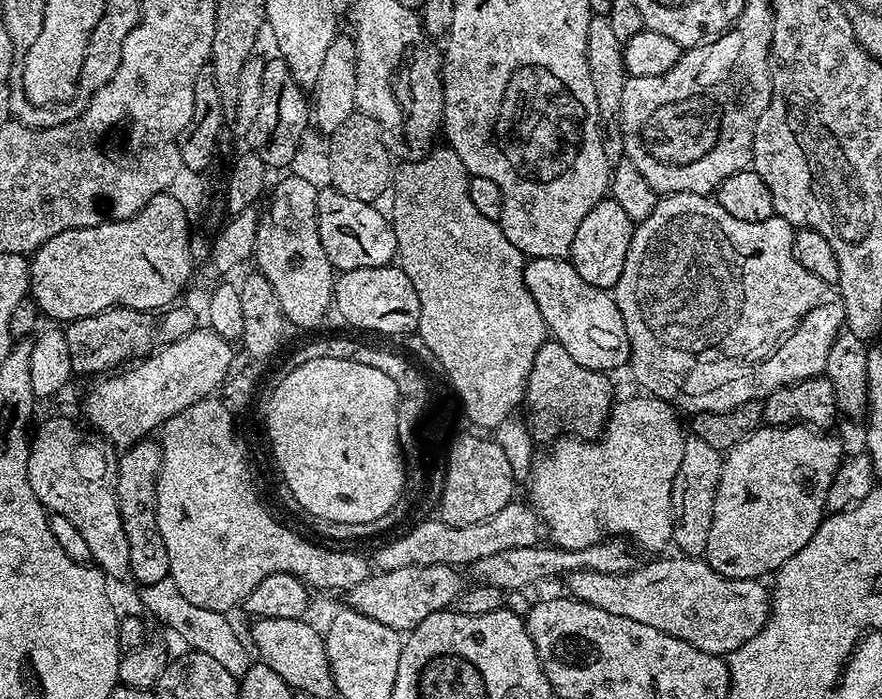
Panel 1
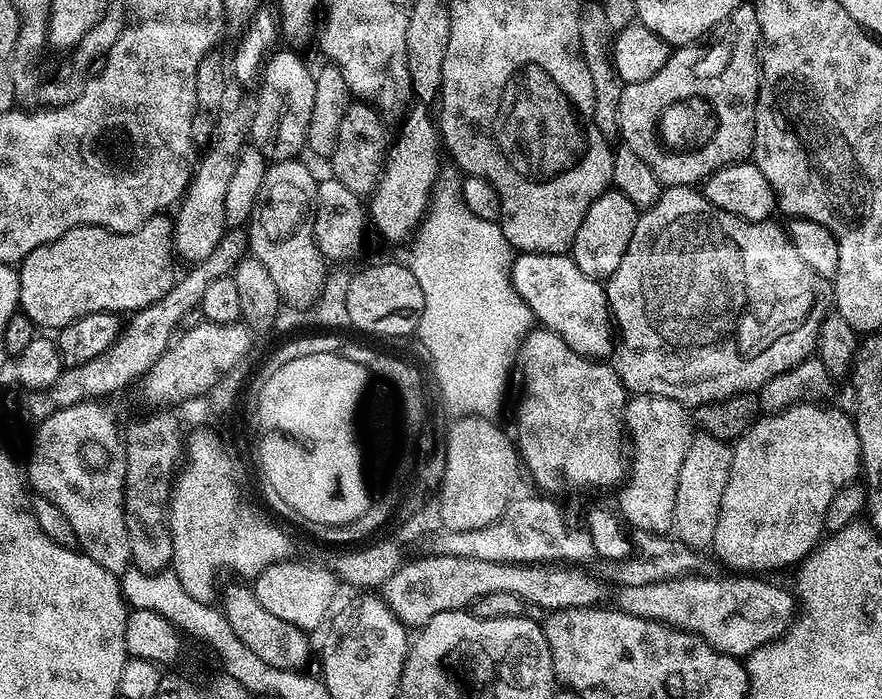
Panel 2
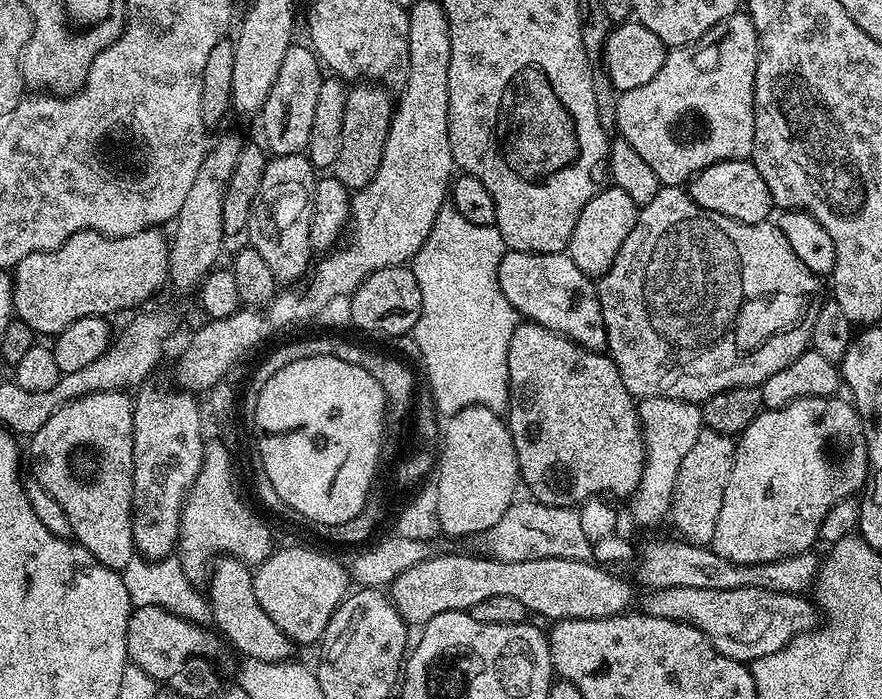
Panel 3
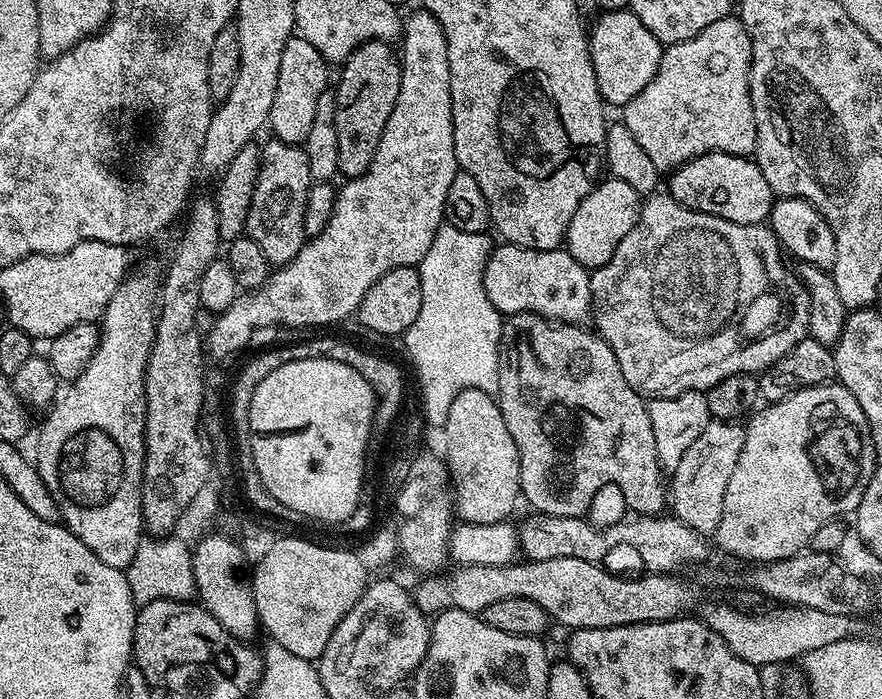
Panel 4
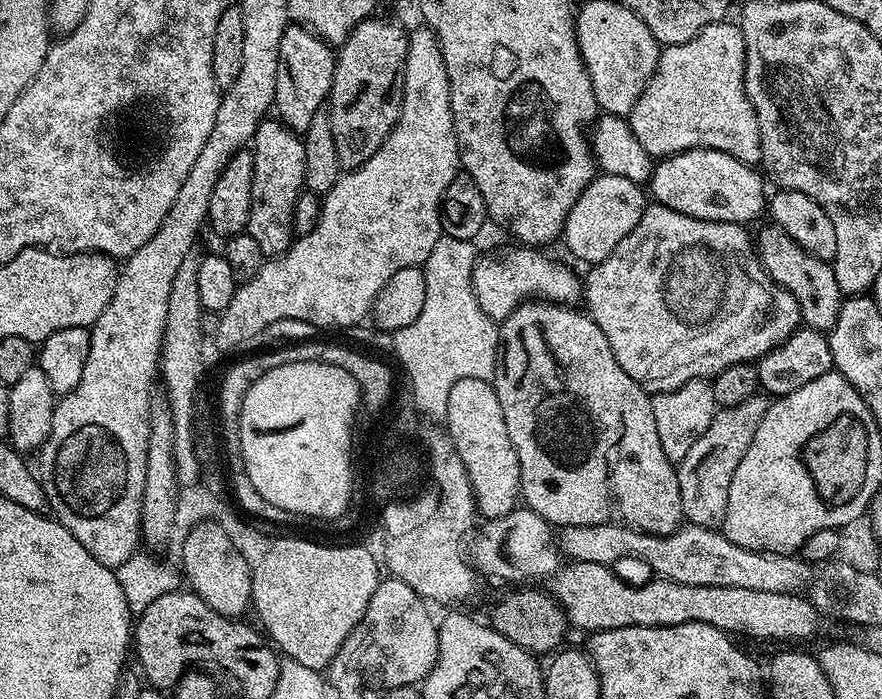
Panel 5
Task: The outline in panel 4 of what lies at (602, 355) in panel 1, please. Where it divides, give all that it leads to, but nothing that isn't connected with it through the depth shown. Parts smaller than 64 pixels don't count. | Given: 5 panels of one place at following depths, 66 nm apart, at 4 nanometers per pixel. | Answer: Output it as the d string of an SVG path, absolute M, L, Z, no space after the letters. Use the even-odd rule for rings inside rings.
M497 243L484 267L484 289L492 305L501 314L532 312L535 316L543 316L553 322L579 325L583 325L584 319L587 321L592 314L589 269L582 267L563 247L535 252L517 244Z

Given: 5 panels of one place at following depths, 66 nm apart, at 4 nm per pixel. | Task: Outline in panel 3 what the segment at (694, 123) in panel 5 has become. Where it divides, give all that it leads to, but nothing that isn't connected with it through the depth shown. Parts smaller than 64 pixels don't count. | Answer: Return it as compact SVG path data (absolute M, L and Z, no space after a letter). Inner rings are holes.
M738 10L730 14L723 24L732 24L730 30L721 27L718 32L719 57L712 60L713 68L697 70L691 61L682 59L665 59L664 68L658 74L654 74L656 84L664 84L664 88L648 88L638 86L634 90L626 90L619 93L616 98L616 127L619 139L630 142L638 154L650 165L650 170L658 174L661 185L682 186L682 178L686 178L686 172L695 176L711 164L717 164L723 160L737 159L738 152L732 148L751 149L754 142L754 94L750 94L750 82L756 82L756 59L760 53L758 34L754 30L754 22L748 17L747 11ZM727 68L742 68L742 72L748 72L746 90L736 92L740 98L738 104L724 97L724 82L727 79ZM712 100L720 100L716 104L716 116L706 116L710 122L710 128L714 132L712 140L704 138L696 144L680 144L672 138L670 126L680 112L712 112Z

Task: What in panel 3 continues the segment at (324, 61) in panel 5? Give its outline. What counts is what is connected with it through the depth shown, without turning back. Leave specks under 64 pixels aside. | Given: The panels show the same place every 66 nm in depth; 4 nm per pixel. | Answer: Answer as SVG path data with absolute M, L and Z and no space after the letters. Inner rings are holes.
M293 43L286 50L286 58L282 58L278 66L277 77L274 84L270 86L270 94L266 94L266 102L260 108L258 119L260 119L260 136L265 153L272 156L298 156L308 151L310 142L310 129L314 126L314 109L318 103L318 90L322 79L322 65L311 47Z

